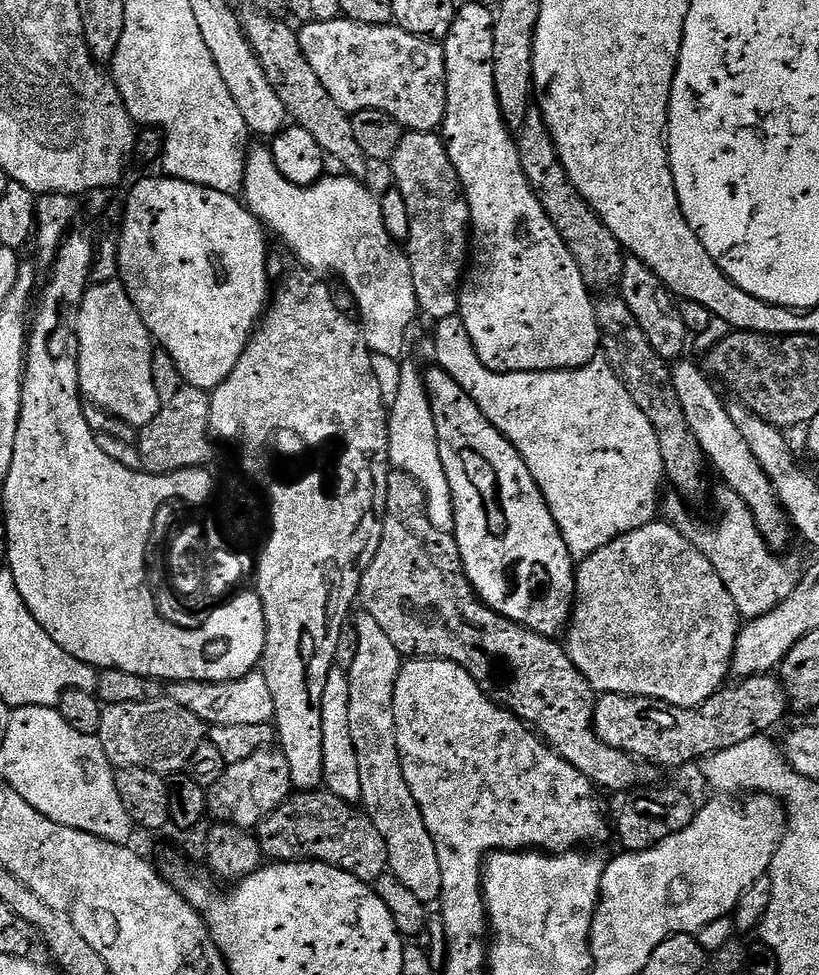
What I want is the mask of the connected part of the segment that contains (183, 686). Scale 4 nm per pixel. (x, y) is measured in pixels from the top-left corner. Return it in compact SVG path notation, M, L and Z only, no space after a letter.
M260 670L226 682L178 680L167 685L166 696L178 702L182 710L190 710L190 714L194 714L206 726L258 726L272 724L274 720L274 698Z

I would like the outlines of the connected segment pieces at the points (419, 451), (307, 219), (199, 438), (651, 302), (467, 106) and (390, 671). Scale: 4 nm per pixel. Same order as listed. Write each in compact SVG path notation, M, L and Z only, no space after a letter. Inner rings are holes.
M404 364L400 368L400 385L396 397L391 397L388 414L388 459L391 467L409 472L422 486L426 494L426 510L430 526L434 530L455 533L454 502L450 494L450 482L446 470L442 470L442 454L438 454L438 442L434 430L434 418L430 414L430 402L424 389L424 372L416 364Z
M267 147L255 148L247 153L244 162L243 203L254 213L257 220L267 225L271 231L273 228L284 239L285 246L292 248L293 254L305 264L305 269L316 274L332 271L334 275L344 279L345 286L352 291L352 296L356 299L355 311L363 327L368 349L377 357L398 359L404 352L404 339L408 336L408 327L411 326L412 319L418 316L418 309L408 254L386 230L380 205L381 197L372 193L367 188L367 183L353 180L349 175L325 176L309 188L300 188L294 182L282 178Z
M163 350L153 351L152 377L158 390L158 414L138 432L140 468L153 476L170 476L187 468L202 468L212 456L213 437L210 435L210 396L198 386L190 386L178 370L174 358Z
M633 256L625 259L618 286L620 295L650 340L650 346L654 347L659 356L666 361L675 362L681 359L685 355L685 348L688 348L690 333L680 315L677 297L652 270Z
M476 2L463 3L442 44L448 86L442 135L448 145L450 162L454 162L454 170L458 170L472 219L470 263L460 285L458 315L466 322L466 334L470 334L478 358L482 358L490 370L563 372L566 368L588 364L601 351L596 306L593 293L578 270L578 262L574 262L566 242L562 242L558 230L554 230L550 218L546 218L522 170L513 133L502 118L494 90L494 20L491 7L488 9Z
M357 611L354 623L358 630L358 655L354 666L346 671L350 682L350 738L354 738L354 750L358 750L358 774L362 774L362 808L386 842L391 875L404 883L425 906L432 906L440 899L442 870L426 822L422 822L414 794L410 794L410 786L406 786L396 745L394 686L402 657L368 612Z

